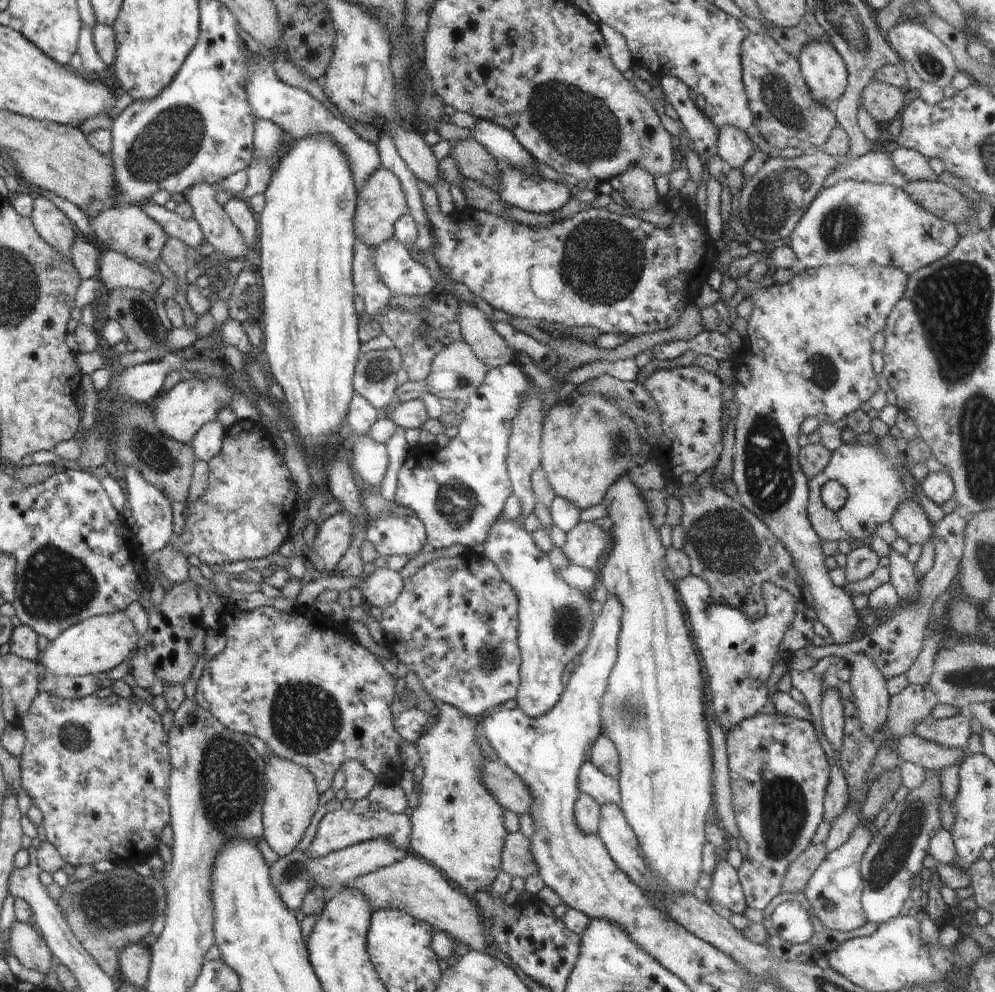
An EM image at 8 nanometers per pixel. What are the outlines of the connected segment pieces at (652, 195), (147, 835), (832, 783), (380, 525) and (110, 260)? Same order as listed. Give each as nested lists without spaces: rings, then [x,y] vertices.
[[[631,166],[613,176],[609,183],[613,190],[621,194],[622,200],[632,204],[629,212],[647,210],[664,200],[659,196],[654,177],[641,166]]]
[[[107,692],[92,694],[79,699],[63,699],[48,693],[39,693],[32,700],[28,712],[21,720],[20,726],[26,735],[26,744],[23,755],[19,760],[21,766],[21,786],[27,790],[31,798],[31,805],[38,806],[43,814],[44,830],[46,830],[46,841],[60,853],[60,856],[72,866],[84,866],[84,864],[96,864],[100,860],[111,862],[114,866],[124,865],[144,867],[144,861],[152,854],[158,854],[157,846],[161,842],[162,830],[170,822],[170,807],[168,800],[169,776],[172,770],[169,753],[169,736],[162,725],[161,716],[152,704],[135,698],[132,701]]]
[[[839,760],[835,766],[830,766],[829,781],[823,802],[823,820],[832,824],[844,812],[849,803],[847,782]]]
[[[382,513],[366,524],[365,538],[374,543],[379,556],[410,555],[410,561],[427,542],[425,524],[416,516]]]
[[[103,250],[99,258],[99,274],[106,293],[114,289],[140,289],[145,293],[157,292],[162,286],[163,276],[158,269],[136,262],[121,252]]]

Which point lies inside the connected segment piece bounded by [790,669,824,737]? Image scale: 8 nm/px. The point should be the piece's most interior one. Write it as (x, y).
(810, 684)

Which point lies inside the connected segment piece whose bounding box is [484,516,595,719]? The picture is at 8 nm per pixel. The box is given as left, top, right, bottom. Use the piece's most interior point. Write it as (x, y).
(555, 621)

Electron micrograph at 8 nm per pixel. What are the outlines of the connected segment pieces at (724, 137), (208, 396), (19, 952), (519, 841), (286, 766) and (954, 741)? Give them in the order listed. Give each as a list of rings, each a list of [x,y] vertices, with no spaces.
[[[735,126],[719,129],[717,152],[729,168],[746,168],[752,161],[754,143],[747,132]]]
[[[196,376],[189,381],[181,381],[168,391],[160,392],[152,401],[153,417],[160,432],[171,439],[190,445],[200,427],[210,419],[216,419],[216,413],[222,407],[229,407],[233,392],[216,378],[207,380]]]
[[[13,922],[7,931],[7,942],[10,954],[16,956],[24,968],[48,973],[53,954],[34,924]]]
[[[506,833],[501,852],[501,870],[506,871],[512,878],[520,877],[524,880],[537,873],[531,842],[524,833]]]
[[[273,752],[263,760],[265,764],[265,785],[263,798],[263,838],[270,845],[270,848],[278,856],[288,856],[297,844],[302,835],[306,832],[310,819],[318,808],[318,798],[321,792],[318,790],[314,776],[305,766],[282,758]]]
[[[966,712],[945,719],[928,715],[913,726],[913,732],[924,740],[947,749],[960,750],[967,748],[970,735],[973,733]]]

